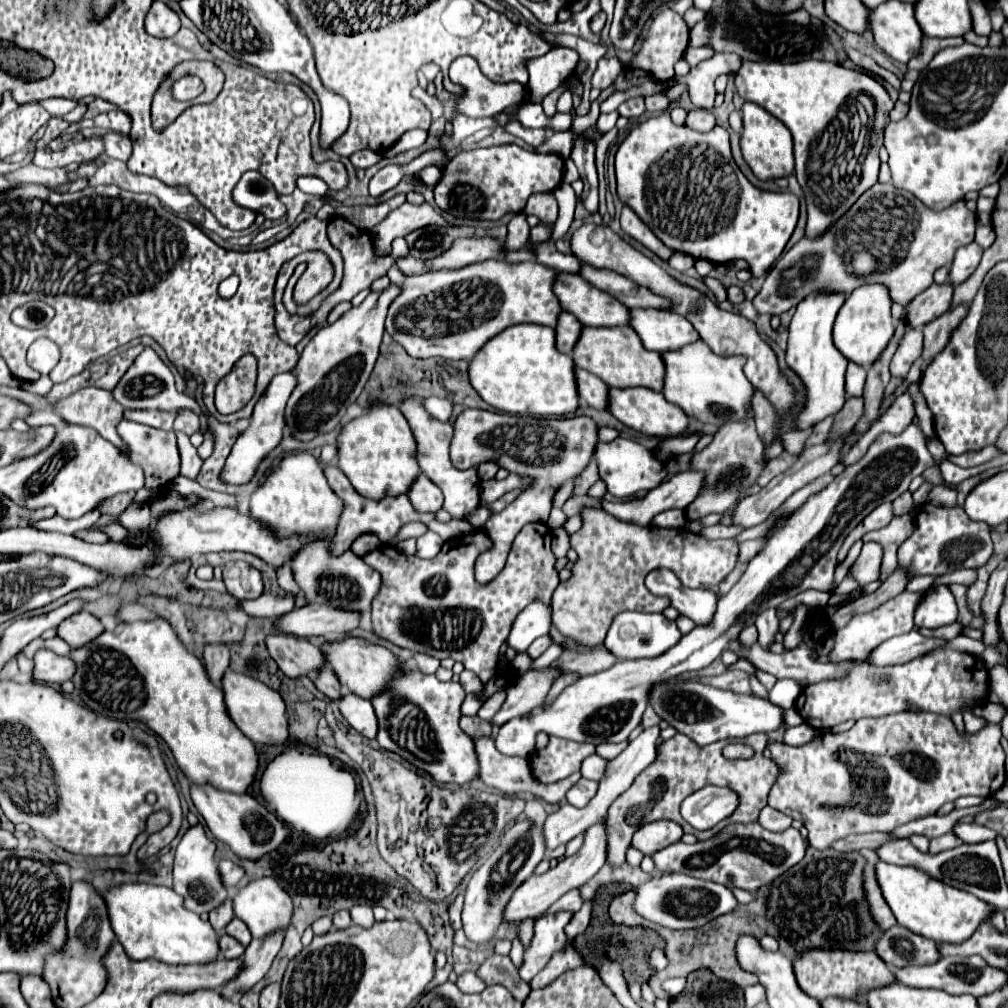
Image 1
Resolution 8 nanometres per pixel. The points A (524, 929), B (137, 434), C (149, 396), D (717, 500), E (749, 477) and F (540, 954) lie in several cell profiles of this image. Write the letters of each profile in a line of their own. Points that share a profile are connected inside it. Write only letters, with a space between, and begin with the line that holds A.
A
B
C
D E
F

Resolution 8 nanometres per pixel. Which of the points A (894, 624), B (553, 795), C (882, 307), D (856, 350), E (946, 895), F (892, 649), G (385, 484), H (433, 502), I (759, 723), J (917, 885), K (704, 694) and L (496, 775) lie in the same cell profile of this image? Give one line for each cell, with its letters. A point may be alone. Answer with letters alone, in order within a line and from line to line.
A
B L
C D
E J
F
G
H
I K

